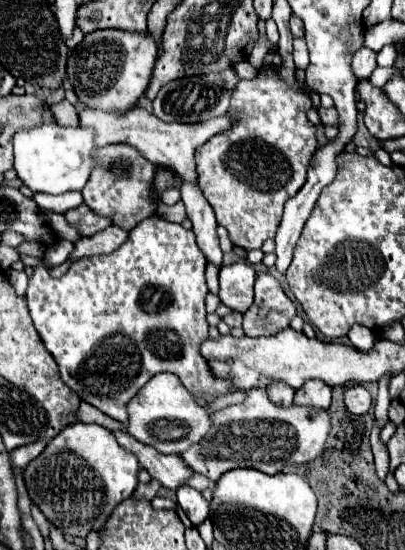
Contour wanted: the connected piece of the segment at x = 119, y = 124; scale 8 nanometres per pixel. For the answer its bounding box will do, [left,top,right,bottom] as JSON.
[79,106,231,180]

